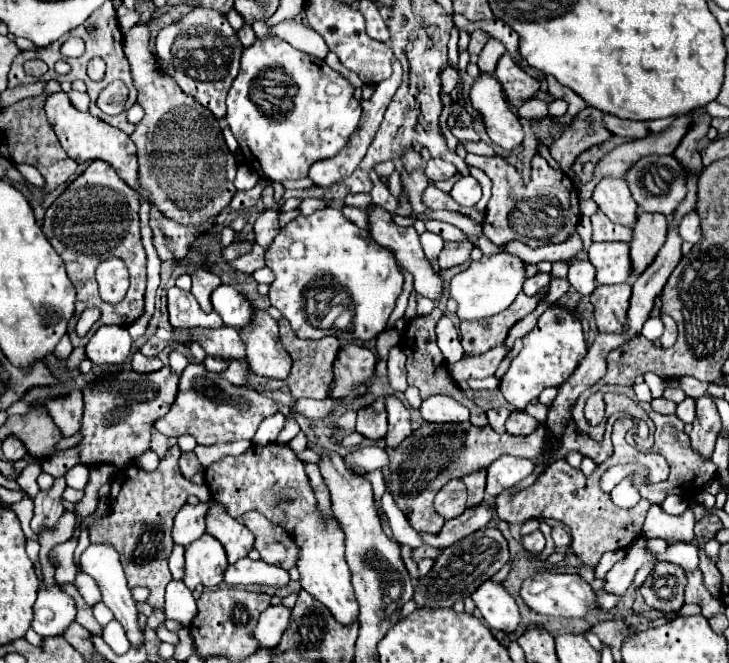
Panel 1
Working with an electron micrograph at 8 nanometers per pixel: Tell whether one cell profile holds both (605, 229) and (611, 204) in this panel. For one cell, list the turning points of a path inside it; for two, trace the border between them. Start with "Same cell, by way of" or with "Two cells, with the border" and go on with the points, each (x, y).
Two cells, with the border (599, 211), (602, 211), (604, 214), (606, 214), (606, 216), (616, 224), (633, 227)

